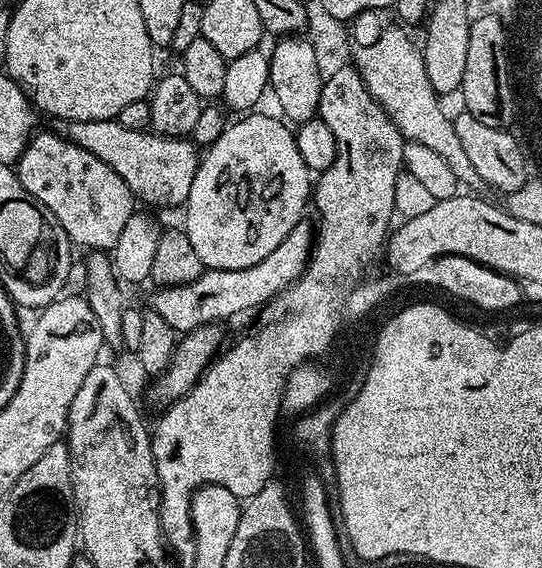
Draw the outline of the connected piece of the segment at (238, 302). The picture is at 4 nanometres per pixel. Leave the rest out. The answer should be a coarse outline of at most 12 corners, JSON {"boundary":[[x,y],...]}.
{"boundary":[[302,220],[258,264],[159,287],[150,302],[187,332],[259,311],[312,257]]}

